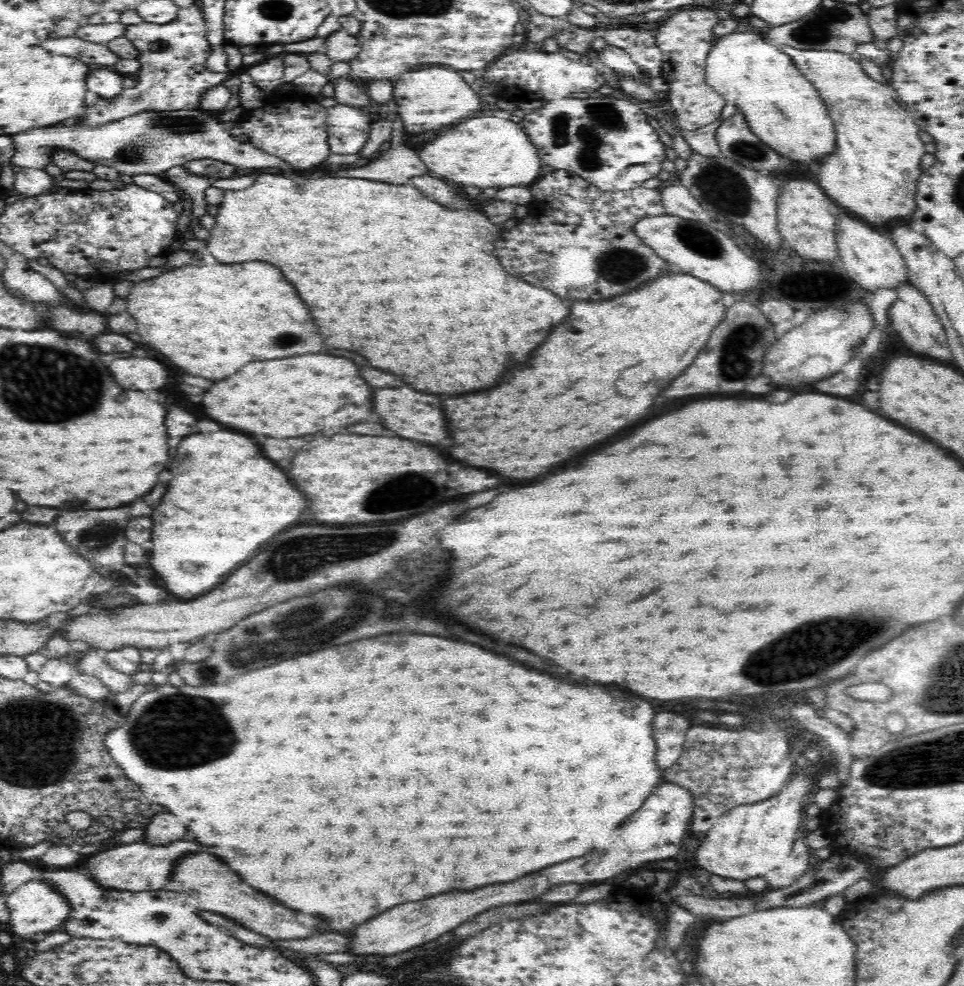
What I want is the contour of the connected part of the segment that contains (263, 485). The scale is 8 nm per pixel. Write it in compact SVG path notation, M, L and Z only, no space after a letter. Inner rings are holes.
M228 430L194 434L194 436L186 436L176 450L178 452L174 452L172 456L174 478L168 482L168 490L162 504L158 504L158 508L154 508L152 514L154 548L152 548L150 566L160 574L160 578L166 582L166 588L170 592L178 598L190 600L202 595L202 592L212 590L212 586L216 586L228 572L236 568L234 564L242 564L250 560L260 550L260 546L266 544L274 534L292 528L298 522L298 516L304 514L306 498L274 466L262 462L246 464L246 460L256 454L256 446L252 444L250 438L242 434L234 434ZM264 476L270 476L276 482L246 482L246 480L266 480ZM184 564L188 566L196 564L196 570L194 572L186 570Z

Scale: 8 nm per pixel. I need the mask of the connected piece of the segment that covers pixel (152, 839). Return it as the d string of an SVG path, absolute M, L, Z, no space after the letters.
M171 812L155 814L143 829L143 840L148 844L170 844L186 836L184 824Z

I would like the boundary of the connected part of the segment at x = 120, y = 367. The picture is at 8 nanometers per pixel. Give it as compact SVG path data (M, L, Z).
M116 358L108 366L112 378L122 388L138 388L138 390L158 390L164 386L166 368L152 358Z

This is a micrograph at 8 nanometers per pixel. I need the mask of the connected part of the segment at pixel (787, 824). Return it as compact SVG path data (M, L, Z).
M796 770L788 784L776 796L732 808L706 832L706 838L696 852L696 864L710 874L734 880L766 876L790 854L794 840L798 838L798 826L805 826L802 821L802 808L806 806L806 802L803 800L816 792L816 782L812 782L809 775L804 776L802 771Z

